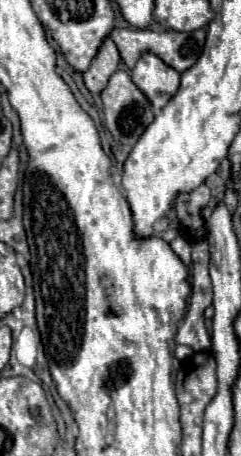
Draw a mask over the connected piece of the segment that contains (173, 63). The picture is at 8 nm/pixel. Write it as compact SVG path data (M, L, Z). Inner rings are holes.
M115 28L115 30L109 34L109 38L115 42L115 46L117 46L119 54L121 54L121 60L125 62L125 66L127 66L129 70L139 62L139 58L141 58L145 52L149 52L149 54L159 56L167 66L175 68L177 72L185 72L185 70L189 70L189 68L197 62L199 54L201 54L201 50L203 50L205 30L201 28L201 30L189 32L189 34L187 34L187 32L161 32L161 34L157 34L157 32L151 32L151 30Z

